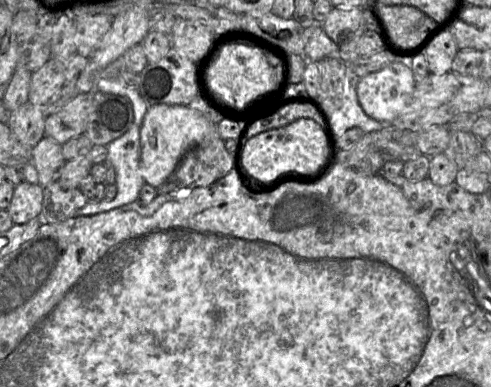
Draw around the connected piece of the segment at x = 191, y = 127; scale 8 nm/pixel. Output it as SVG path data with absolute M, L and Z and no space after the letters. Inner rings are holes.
M149 105L140 129L140 172L145 183L159 188L185 154L217 132L217 124L184 105Z

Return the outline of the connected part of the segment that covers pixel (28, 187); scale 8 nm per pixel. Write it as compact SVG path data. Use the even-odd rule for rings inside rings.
M23 181L15 186L11 203L7 209L14 224L24 224L40 217L43 187Z

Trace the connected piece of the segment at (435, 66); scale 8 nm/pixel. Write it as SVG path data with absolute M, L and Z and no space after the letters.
M452 31L438 35L425 52L430 74L445 74L451 71L453 60L459 51Z

